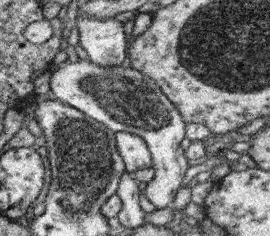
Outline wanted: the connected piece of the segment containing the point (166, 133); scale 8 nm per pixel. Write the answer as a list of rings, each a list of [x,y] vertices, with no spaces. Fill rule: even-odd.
[[[80,58],[66,60],[58,66],[49,78],[50,96],[103,123],[113,132],[129,132],[142,138],[151,153],[154,168],[154,176],[142,193],[155,209],[168,208],[188,167],[184,151],[179,147],[185,138],[185,122],[178,110],[153,80],[131,66],[101,68]]]

